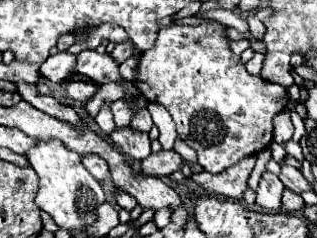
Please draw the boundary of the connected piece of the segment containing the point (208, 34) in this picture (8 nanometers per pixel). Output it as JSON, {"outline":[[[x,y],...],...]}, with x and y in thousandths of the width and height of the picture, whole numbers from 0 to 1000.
{"outline":[[[656,88],[618,113],[587,105],[536,105],[498,130],[498,164],[479,206],[442,231],[435,315],[423,332],[442,399],[473,433],[505,433],[530,458],[555,517],[562,576],[618,626],[625,685],[656,727],[700,727],[726,693],[751,685],[770,660],[789,660],[814,634],[833,634],[864,584],[858,500],[896,466],[915,433],[915,399],[902,366],[839,340],[814,315],[776,298],[757,231],[738,231],[719,197],[719,155],[707,147],[707,113],[681,88]]]}

